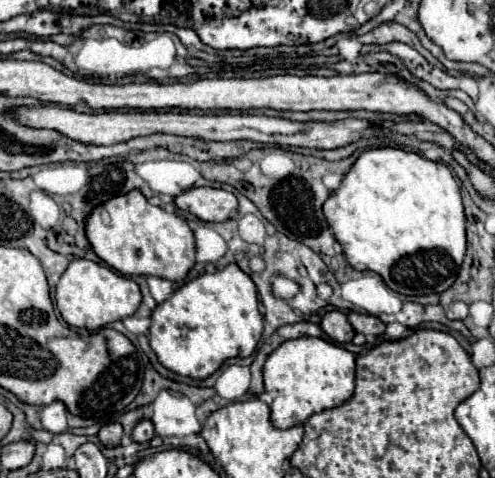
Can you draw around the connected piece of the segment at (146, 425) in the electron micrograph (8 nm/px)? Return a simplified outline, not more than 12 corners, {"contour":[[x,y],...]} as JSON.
{"contour":[[148,419],[140,421],[132,431],[136,443],[148,443],[155,435]]}

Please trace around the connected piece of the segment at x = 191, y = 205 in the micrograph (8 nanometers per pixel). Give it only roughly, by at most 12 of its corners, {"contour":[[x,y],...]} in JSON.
{"contour":[[194,187],[174,199],[204,223],[228,221],[234,193]]}

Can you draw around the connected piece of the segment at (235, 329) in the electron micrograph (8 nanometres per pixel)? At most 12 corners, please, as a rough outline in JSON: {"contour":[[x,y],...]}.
{"contour":[[228,265],[152,311],[150,347],[190,379],[248,357],[258,291]]}

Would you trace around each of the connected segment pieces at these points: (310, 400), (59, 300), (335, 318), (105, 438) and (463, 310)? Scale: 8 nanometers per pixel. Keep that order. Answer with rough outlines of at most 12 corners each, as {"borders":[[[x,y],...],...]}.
{"borders":[[[324,339],[268,355],[274,427],[354,395],[354,355]],[[74,259],[56,285],[70,327],[102,329],[134,315],[132,279]],[[330,311],[320,327],[332,341],[350,343],[356,335],[346,315]],[[108,423],[98,439],[106,447],[118,447],[122,425]],[[462,301],[452,303],[446,309],[448,319],[466,319],[468,305]]]}

